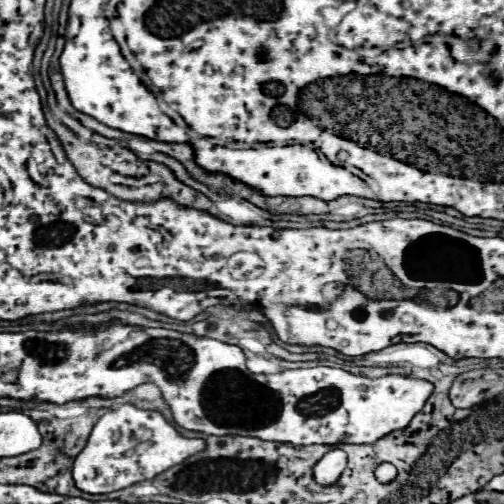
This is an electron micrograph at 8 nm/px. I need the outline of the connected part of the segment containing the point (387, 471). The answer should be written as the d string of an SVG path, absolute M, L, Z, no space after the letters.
M382 462L378 468L376 468L376 478L380 480L380 482L392 482L394 478L396 478L396 468L394 468L394 464L390 464L390 462Z

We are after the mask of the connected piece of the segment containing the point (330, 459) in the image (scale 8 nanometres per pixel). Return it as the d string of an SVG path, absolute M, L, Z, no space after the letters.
M334 448L334 450L330 450L330 452L314 466L314 478L316 478L320 484L328 486L328 484L336 482L336 478L342 474L344 464L346 464L344 450Z

